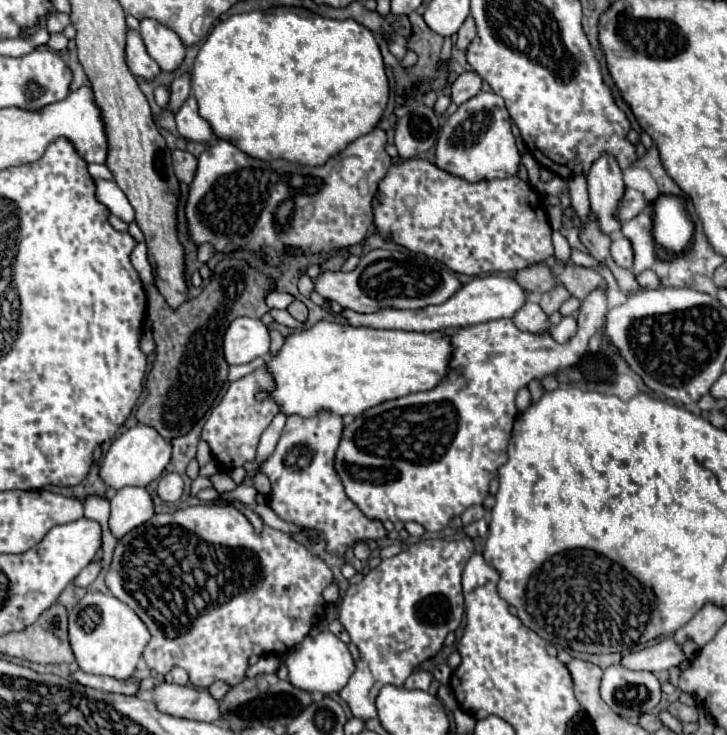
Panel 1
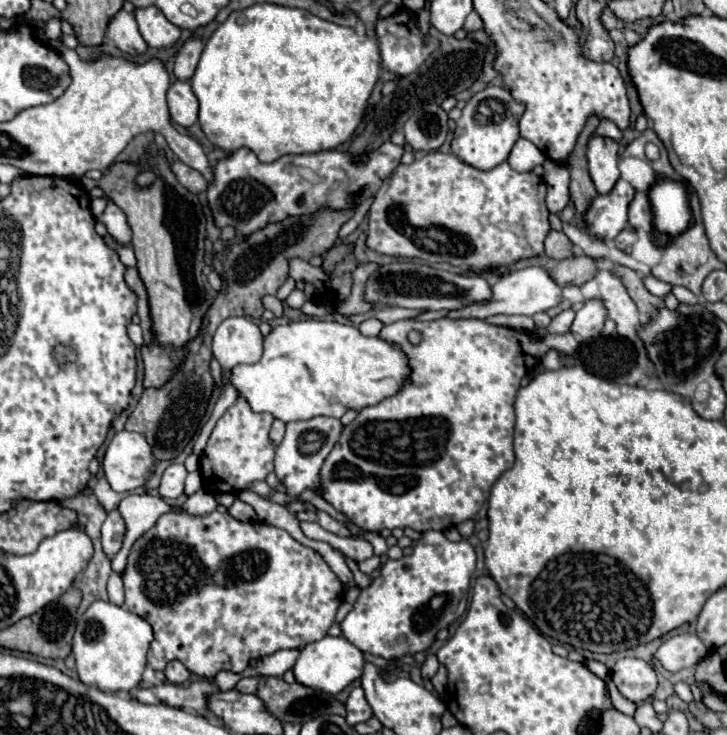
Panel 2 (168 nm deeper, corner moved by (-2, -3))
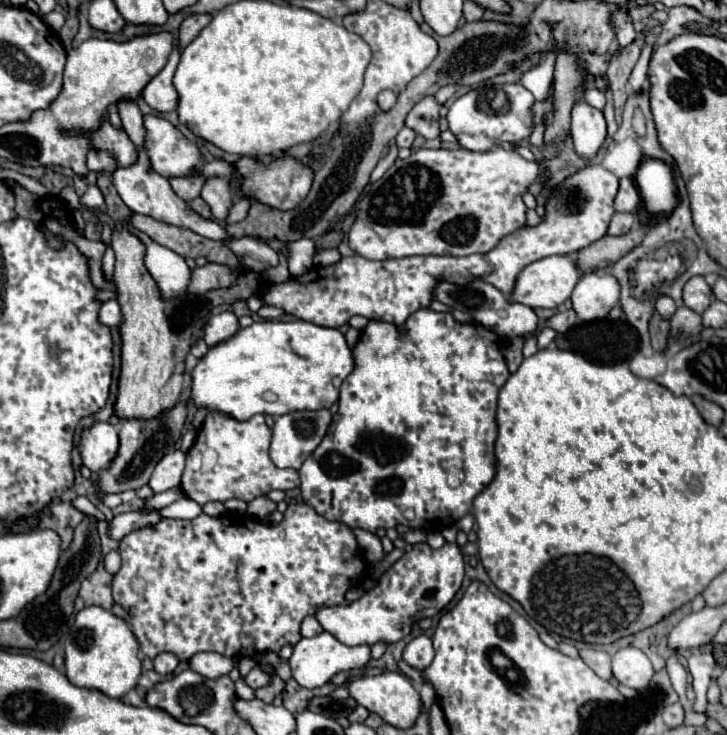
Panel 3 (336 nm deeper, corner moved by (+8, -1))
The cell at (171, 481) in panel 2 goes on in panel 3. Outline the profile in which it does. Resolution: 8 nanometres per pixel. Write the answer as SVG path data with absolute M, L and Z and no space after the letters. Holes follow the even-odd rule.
M172 451L172 453L164 455L150 477L148 485L152 487L152 491L160 493L160 491L178 487L178 481L182 477L182 469L184 469L184 461L186 461L184 451Z

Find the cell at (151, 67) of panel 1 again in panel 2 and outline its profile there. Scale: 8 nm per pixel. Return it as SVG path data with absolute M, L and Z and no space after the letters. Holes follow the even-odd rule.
M120 11L108 25L106 31L106 41L114 43L122 53L136 57L136 55L144 55L148 45L142 39L140 31L138 31L138 23L134 19L134 15Z

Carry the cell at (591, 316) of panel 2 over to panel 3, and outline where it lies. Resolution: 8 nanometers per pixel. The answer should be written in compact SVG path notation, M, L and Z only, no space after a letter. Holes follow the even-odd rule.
M608 271L584 273L572 293L572 307L580 321L604 319L620 299L620 283Z

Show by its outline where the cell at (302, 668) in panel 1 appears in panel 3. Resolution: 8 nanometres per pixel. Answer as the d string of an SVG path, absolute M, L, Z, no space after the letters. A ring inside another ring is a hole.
M322 631L316 637L310 639L300 639L294 645L294 653L290 657L290 667L292 667L292 677L306 689L314 689L314 687L322 687L326 685L336 673L340 671L350 671L350 669L360 669L370 661L370 645L356 645L356 647L348 647L344 643L340 643L334 635Z

